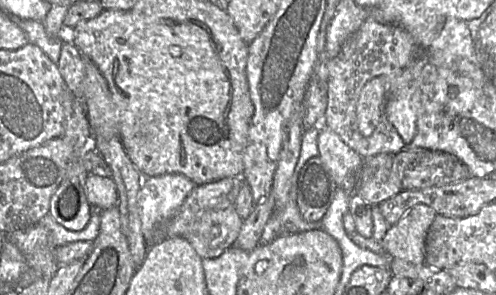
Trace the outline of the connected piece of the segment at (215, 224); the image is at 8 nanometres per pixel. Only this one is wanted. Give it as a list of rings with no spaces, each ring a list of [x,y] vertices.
[[[234,205],[223,210],[207,211],[192,225],[185,239],[200,258],[217,258],[233,246],[242,221]]]

